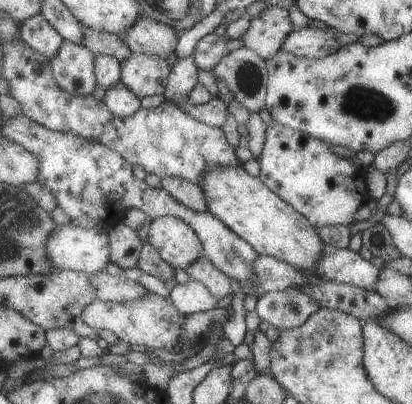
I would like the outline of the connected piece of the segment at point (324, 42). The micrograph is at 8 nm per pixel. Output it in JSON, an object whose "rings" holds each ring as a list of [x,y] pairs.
{"rings":[[[312,27],[299,28],[291,33],[282,50],[297,57],[321,59],[337,53],[341,49],[332,32]]]}

